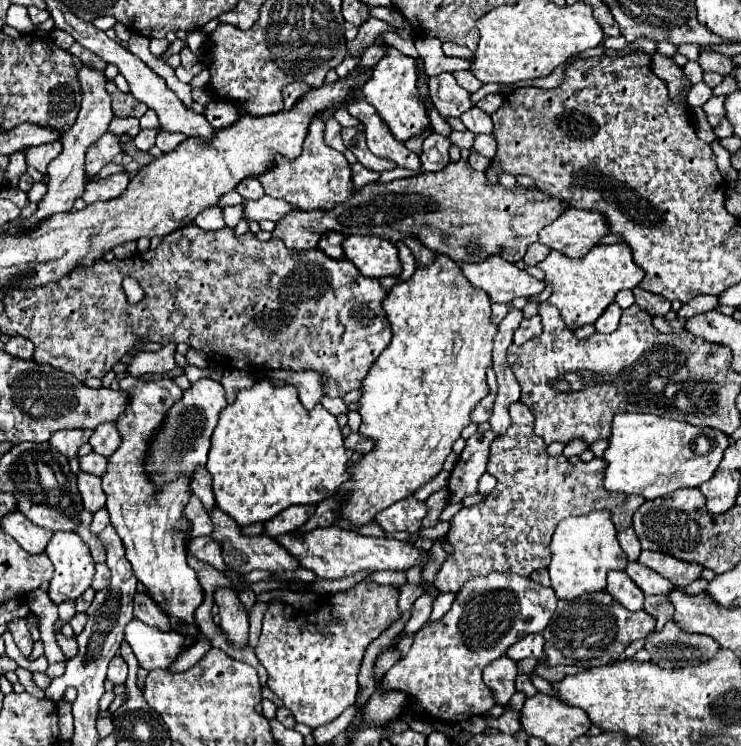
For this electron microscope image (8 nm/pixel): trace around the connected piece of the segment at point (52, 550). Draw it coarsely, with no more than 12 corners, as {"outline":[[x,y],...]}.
{"outline":[[56,531],[54,563],[54,603],[92,585],[94,561],[78,533]]}

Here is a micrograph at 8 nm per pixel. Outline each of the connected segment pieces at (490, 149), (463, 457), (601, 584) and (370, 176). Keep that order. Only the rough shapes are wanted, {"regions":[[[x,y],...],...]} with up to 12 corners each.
{"regions":[[[476,135],[472,149],[492,159],[496,141],[492,135]],[[492,431],[474,433],[448,479],[450,499],[478,493]],[[610,511],[558,523],[550,579],[558,599],[602,591],[624,569]],[[350,165],[354,187],[360,189],[380,177],[376,171]]]}

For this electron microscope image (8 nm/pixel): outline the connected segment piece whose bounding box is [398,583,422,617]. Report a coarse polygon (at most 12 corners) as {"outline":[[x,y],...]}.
{"outline":[[402,585],[398,611],[400,617],[410,611],[412,603],[422,595],[416,585]]}

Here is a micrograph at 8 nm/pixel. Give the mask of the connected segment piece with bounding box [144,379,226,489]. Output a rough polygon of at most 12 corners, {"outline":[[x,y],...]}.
{"outline":[[198,379],[154,437],[144,469],[162,485],[206,465],[226,405],[222,385]]}

